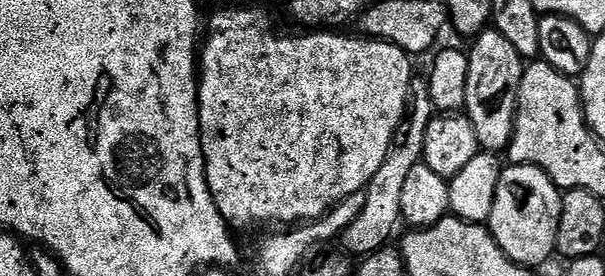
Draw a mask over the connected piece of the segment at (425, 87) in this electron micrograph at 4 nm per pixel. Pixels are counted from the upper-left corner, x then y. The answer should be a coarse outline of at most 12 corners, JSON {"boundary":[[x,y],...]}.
{"boundary":[[415,77],[365,208],[339,236],[350,256],[390,246],[403,184],[435,108]]}

